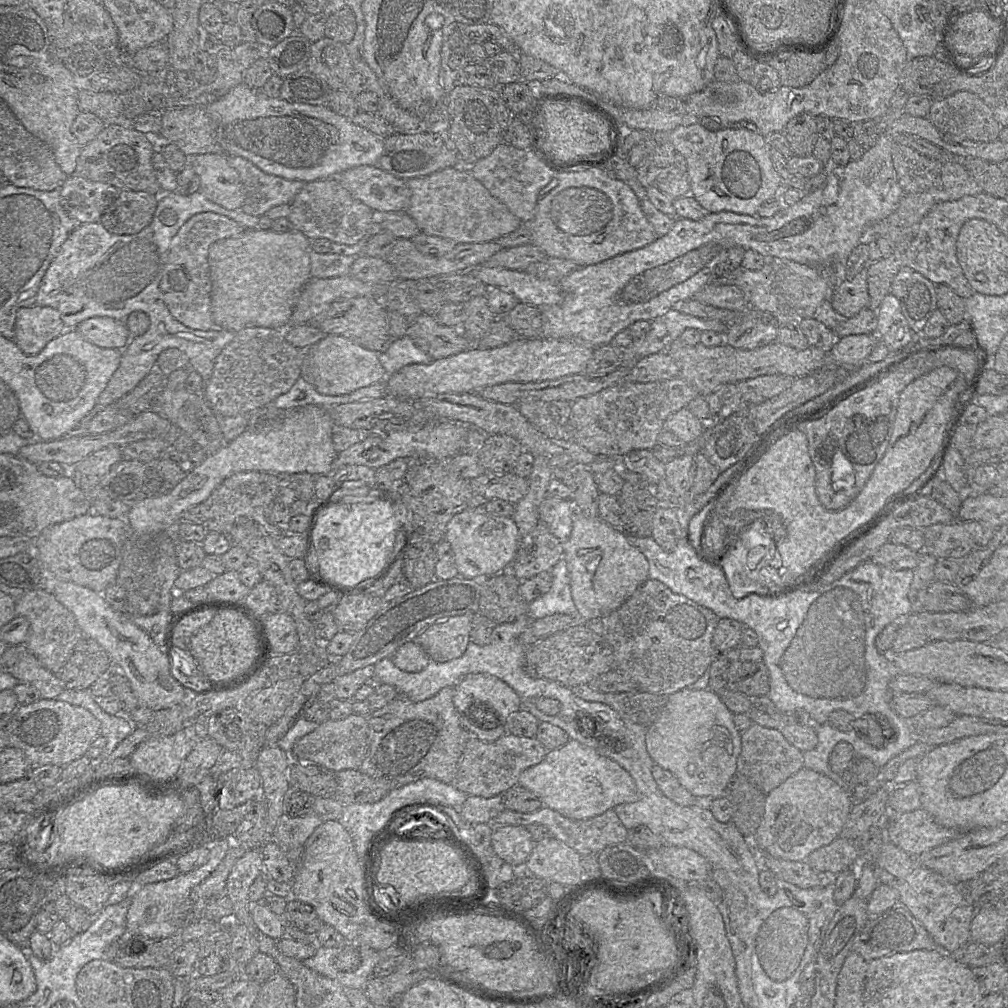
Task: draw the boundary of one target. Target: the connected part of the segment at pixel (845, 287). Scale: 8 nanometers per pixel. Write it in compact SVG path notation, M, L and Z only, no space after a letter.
M864 267L853 279L844 280L834 289L830 302L841 318L851 318L868 307L867 271L868 267Z

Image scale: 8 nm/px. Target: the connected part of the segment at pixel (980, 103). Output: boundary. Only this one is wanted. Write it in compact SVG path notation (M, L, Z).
M957 91L948 97L933 100L927 118L943 133L975 142L998 139L1002 128L993 116L992 107L970 91Z

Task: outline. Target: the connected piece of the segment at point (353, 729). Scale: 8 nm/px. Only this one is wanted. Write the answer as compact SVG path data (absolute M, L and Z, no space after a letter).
M351 714L343 720L328 719L311 733L300 738L289 755L294 761L315 763L335 773L349 769L359 770L368 755L367 718Z

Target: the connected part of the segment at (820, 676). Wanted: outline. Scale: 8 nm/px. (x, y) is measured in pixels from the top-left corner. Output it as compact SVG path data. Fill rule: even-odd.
M626 535L628 542L638 548L646 557L649 563L649 579L655 579L661 581L664 585L666 585L672 592L676 594L683 595L688 599L694 601L695 603L712 610L719 618L729 618L736 620L743 625L748 626L753 629L758 636L758 647L760 647L763 651L763 659L762 661L765 663L769 670L770 676L770 689L767 696L771 699L771 701L775 704L778 711L784 714L795 714L795 712L806 712L809 716L815 716L815 713L820 713L820 726L817 727L817 738L818 743L817 746L809 751L803 752L804 754L804 767L815 772L821 773L829 778L831 778L834 782L836 782L841 787L847 789L847 784L841 778L841 775L834 773L830 767L830 756L835 747L835 745L839 742L847 742L849 743L855 752L855 757L867 758L871 760L877 767L884 767L892 758L898 756L903 751L910 748L917 742L917 732L916 728L913 725L913 717L905 718L898 715L892 707L892 700L895 694L890 689L890 683L893 678L900 675L900 671L893 662L892 658L880 651L877 650L875 646L875 639L880 634L880 632L890 623L895 622L902 618L903 616L911 613L911 604L908 599L908 593L910 590L911 583L914 578L914 572L912 569L904 569L904 570L893 570L878 564L873 563L870 559L862 562L857 567L852 569L851 571L844 574L841 578L834 581L831 584L824 586L816 586L808 589L798 589L794 591L788 591L778 594L766 594L762 595L752 593L743 598L736 598L728 584L726 576L721 568L721 557L710 557L703 554L698 546L694 546L692 544L691 539L684 535L681 539L677 541L676 547L672 551L664 550L652 536L648 537L636 537L632 535ZM835 710L844 710L851 714L853 714L856 718L862 717L865 714L871 714L879 717L879 724L882 728L882 734L884 736L884 745L882 747L875 747L869 742L862 739L862 736L858 734L857 730L853 730L852 732L843 732L835 728L833 725L827 722L828 716Z

